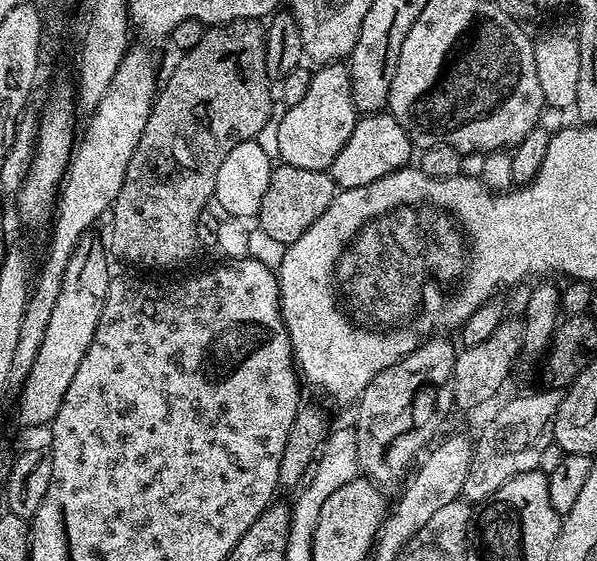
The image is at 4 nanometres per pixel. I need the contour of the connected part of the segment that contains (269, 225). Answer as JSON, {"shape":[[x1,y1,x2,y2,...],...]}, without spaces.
{"shape":[[275,166,270,173,268,190,264,192,264,201,260,201,256,226,276,241,287,245,294,243,324,213,331,194,330,187,332,180,326,171]]}

